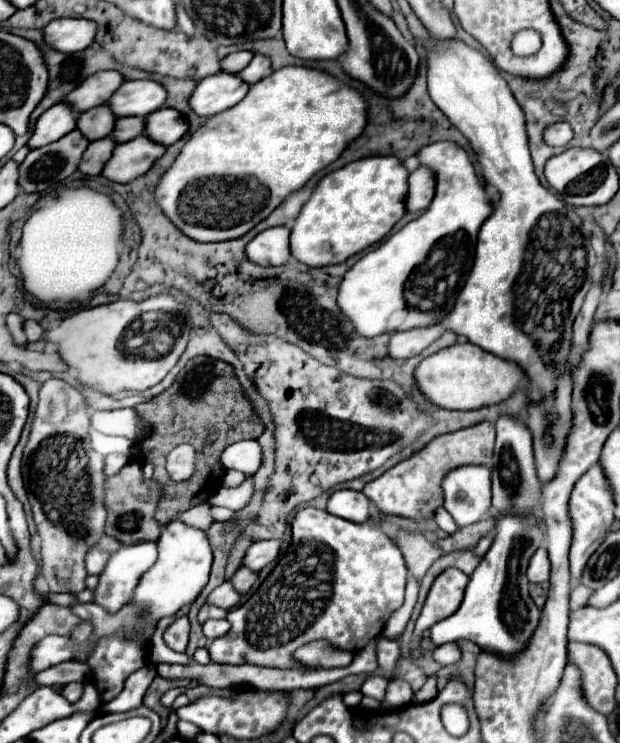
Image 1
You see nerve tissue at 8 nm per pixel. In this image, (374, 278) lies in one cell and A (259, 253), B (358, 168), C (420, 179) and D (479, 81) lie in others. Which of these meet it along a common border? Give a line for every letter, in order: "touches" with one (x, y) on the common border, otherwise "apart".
A: apart
B: touches (376, 244)
C: touches (435, 184)
D: touches (462, 285)

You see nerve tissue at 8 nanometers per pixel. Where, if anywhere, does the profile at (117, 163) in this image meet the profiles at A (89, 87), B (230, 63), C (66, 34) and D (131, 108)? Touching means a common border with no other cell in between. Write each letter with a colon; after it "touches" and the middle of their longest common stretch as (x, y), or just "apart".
A: apart
B: apart
C: apart
D: apart

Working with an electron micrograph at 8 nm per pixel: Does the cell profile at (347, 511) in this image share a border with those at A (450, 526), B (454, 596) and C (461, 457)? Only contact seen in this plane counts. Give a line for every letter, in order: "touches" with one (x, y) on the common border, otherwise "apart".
A: apart
B: apart
C: touches (367, 497)

